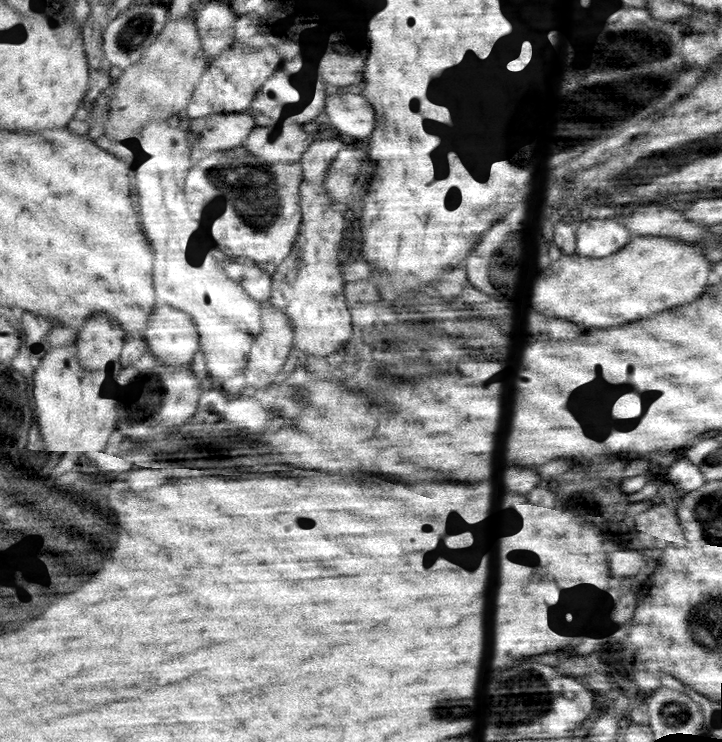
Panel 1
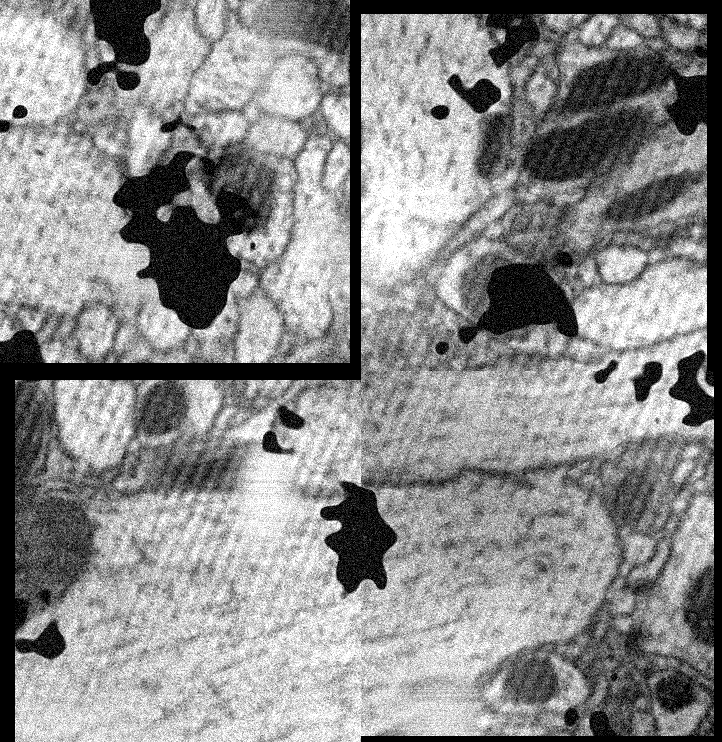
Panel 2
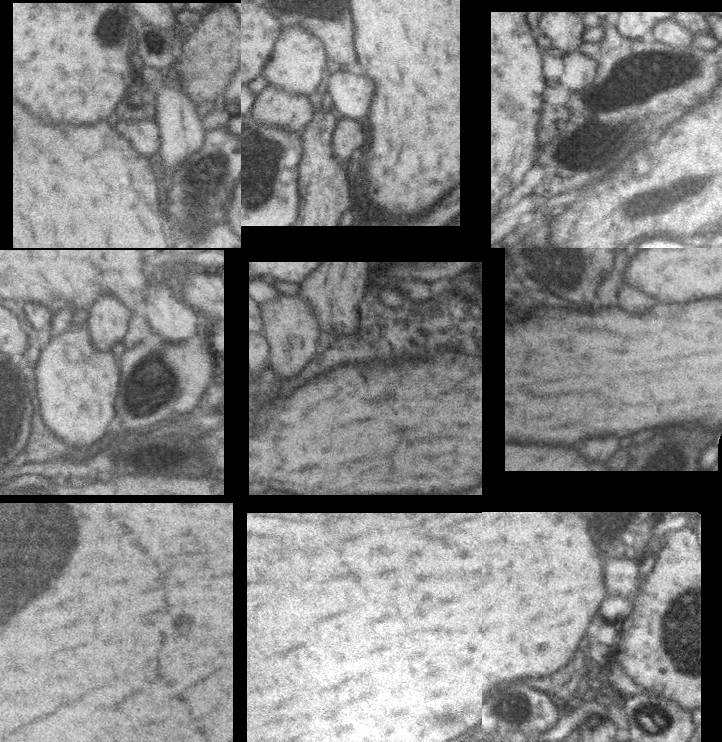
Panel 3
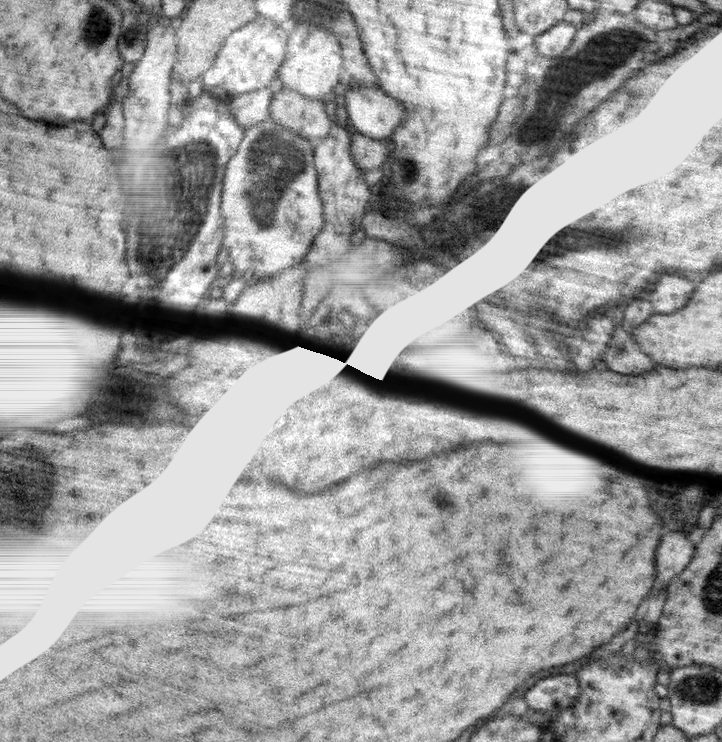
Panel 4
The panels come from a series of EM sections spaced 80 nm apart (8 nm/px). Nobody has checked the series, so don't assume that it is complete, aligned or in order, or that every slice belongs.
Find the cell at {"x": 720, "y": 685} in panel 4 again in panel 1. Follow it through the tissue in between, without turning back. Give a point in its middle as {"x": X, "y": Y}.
{"x": 676, "y": 718}

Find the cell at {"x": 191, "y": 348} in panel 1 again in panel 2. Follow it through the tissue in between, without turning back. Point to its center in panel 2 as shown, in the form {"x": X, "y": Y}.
{"x": 166, "y": 330}

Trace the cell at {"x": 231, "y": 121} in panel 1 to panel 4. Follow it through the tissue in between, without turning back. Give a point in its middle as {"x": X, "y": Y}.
{"x": 249, "y": 110}

